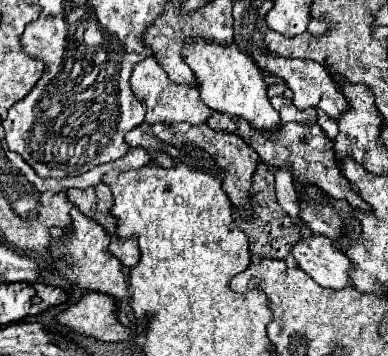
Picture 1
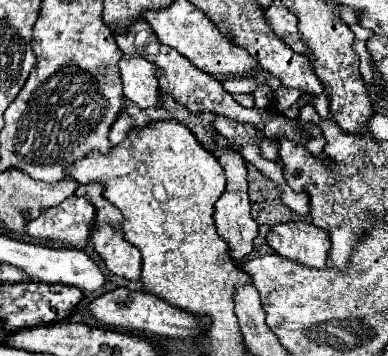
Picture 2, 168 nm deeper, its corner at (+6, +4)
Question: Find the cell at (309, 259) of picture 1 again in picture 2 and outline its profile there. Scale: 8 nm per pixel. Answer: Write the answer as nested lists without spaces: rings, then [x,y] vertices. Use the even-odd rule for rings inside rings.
[[[307,221],[277,224],[267,236],[267,244],[277,254],[297,260],[307,268],[325,270],[330,240],[328,233]]]

